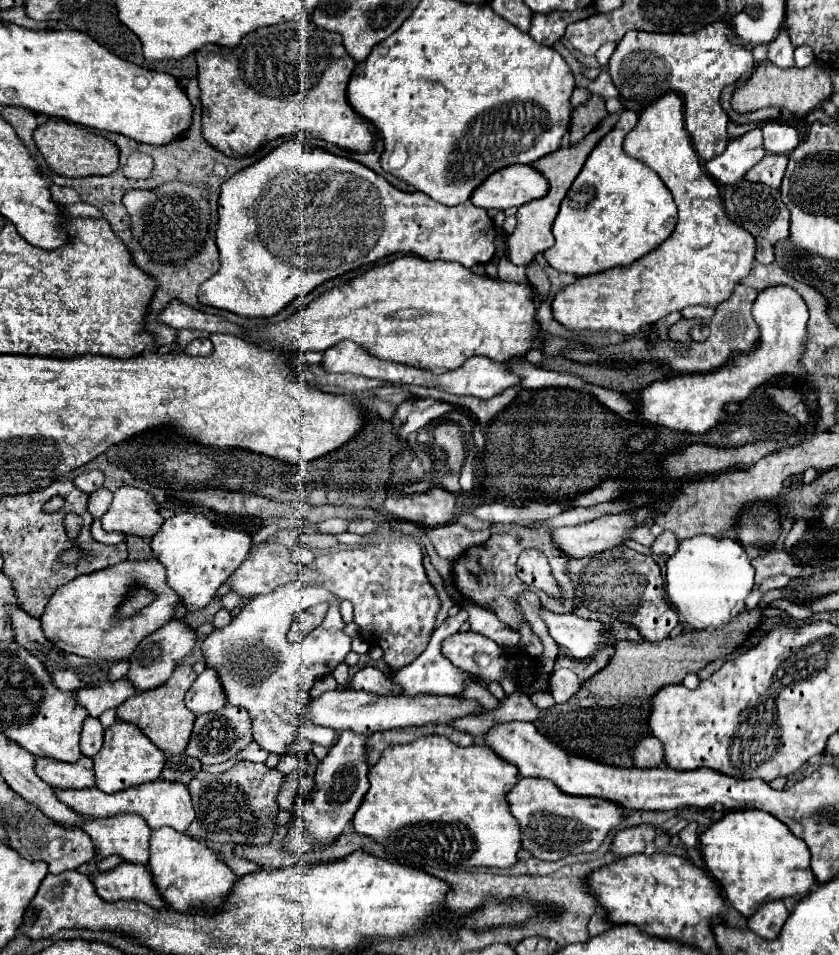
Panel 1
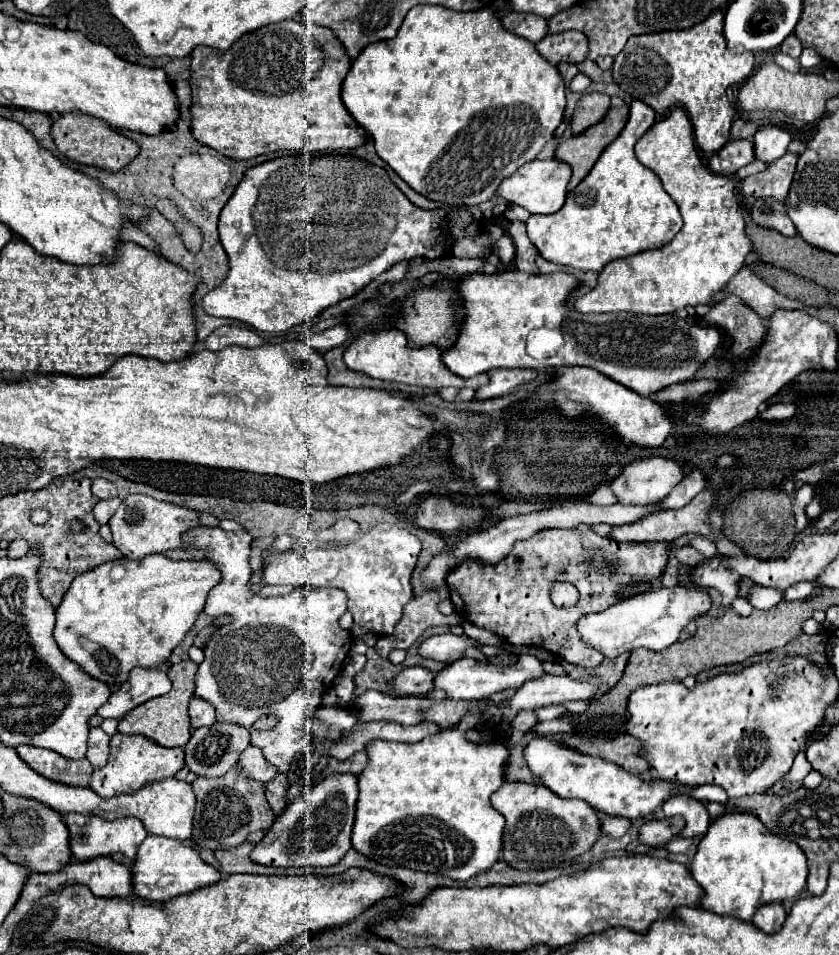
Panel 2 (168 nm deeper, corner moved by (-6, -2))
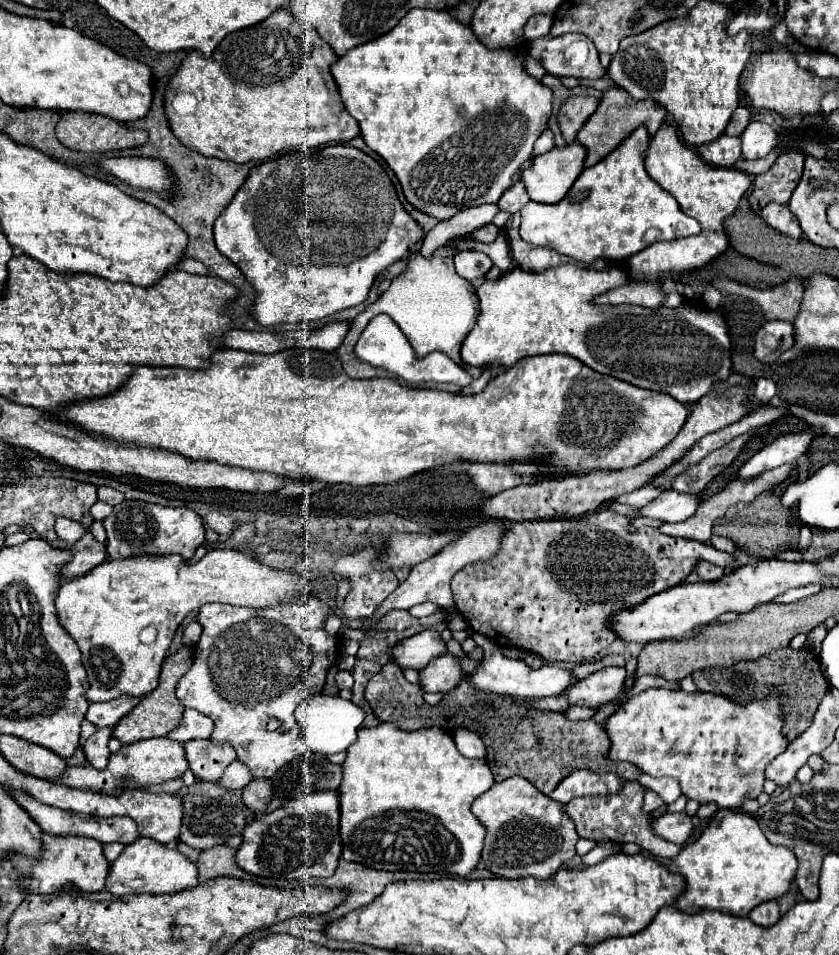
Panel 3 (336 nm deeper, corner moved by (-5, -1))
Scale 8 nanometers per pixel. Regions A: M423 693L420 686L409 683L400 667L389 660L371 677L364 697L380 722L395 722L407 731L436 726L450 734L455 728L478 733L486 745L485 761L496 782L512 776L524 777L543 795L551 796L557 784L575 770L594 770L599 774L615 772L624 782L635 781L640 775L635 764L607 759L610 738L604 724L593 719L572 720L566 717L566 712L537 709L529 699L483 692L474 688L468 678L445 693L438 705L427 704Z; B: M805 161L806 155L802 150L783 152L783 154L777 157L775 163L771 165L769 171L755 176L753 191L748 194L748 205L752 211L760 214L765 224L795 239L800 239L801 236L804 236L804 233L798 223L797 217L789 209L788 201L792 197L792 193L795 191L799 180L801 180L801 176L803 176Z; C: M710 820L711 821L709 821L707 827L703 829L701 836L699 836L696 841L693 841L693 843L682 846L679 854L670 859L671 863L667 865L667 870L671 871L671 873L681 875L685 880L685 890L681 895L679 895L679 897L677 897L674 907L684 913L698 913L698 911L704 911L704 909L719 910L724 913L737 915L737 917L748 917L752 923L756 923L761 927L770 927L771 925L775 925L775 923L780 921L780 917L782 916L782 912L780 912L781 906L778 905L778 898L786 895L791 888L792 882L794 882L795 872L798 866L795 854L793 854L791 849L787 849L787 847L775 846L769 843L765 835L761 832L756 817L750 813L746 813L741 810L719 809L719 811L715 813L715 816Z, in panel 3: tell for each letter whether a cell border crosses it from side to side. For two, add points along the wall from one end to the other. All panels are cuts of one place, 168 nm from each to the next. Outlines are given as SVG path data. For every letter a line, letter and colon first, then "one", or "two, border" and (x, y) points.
A: one
B: two, border (787, 204), (769, 202), (759, 213)
C: two, border (777, 900), (765, 900), (761, 904), (756, 905), (748, 913), (748, 916)

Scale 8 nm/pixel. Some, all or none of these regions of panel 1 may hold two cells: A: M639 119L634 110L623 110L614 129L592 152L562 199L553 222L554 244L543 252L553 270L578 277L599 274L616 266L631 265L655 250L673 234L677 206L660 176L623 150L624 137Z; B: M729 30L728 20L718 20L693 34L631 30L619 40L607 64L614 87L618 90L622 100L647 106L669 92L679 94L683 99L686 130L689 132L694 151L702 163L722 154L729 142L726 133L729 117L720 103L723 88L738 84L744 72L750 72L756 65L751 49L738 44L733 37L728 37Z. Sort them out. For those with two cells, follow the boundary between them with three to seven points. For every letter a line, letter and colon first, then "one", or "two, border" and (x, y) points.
A: one
B: one

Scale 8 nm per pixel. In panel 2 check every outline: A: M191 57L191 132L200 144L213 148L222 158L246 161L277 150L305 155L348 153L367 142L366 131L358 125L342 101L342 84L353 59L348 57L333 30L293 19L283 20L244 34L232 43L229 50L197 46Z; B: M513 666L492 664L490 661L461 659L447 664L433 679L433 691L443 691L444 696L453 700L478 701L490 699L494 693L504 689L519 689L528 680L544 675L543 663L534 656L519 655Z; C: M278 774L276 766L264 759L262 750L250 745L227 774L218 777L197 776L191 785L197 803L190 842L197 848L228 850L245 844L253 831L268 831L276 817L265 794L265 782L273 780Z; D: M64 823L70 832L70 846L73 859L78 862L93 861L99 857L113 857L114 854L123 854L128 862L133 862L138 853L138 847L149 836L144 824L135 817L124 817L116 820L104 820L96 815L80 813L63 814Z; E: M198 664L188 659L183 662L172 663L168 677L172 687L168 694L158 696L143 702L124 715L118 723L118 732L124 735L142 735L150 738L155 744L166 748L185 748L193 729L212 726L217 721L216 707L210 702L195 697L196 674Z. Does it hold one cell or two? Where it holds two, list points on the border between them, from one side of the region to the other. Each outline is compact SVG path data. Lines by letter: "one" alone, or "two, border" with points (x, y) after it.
A: one
B: one
C: two, border (239, 761), (241, 771), (247, 777), (264, 783)
D: one
E: two, border (194, 697), (189, 701), (187, 708), (192, 729)

